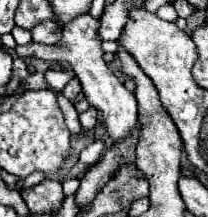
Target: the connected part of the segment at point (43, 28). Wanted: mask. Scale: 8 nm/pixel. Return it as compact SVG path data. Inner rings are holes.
M45 20L31 30L31 36L33 36L33 42L39 42L39 44L57 44L61 40L61 26L51 20Z

